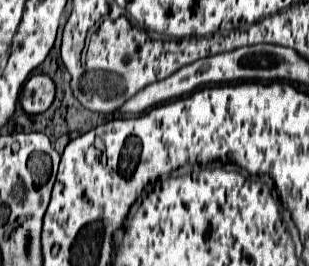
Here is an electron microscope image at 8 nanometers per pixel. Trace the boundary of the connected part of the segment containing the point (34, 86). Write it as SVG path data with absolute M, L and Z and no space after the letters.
M33 75L21 89L19 103L25 113L43 113L55 97L55 85L47 75Z

